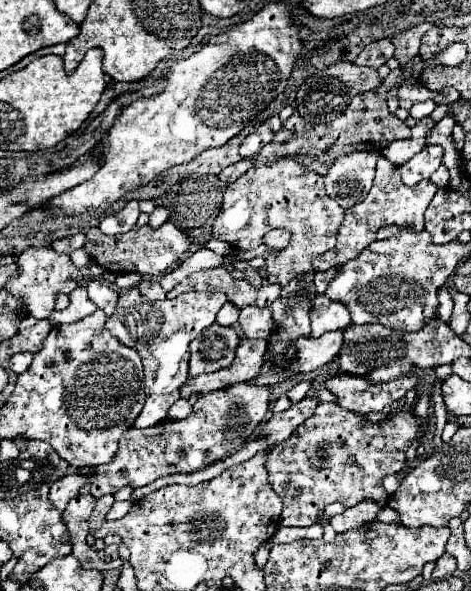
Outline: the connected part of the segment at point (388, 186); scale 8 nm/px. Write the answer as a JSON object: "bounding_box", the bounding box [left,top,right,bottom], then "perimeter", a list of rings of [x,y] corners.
{"bounding_box":[312,156,436,272],"perimeter":[[[384,156],[378,158],[378,164],[376,164],[376,178],[374,178],[374,186],[370,188],[368,196],[356,204],[354,208],[346,210],[346,216],[340,224],[340,230],[338,230],[338,244],[334,250],[322,254],[322,256],[316,256],[312,260],[312,268],[316,272],[324,272],[332,266],[342,266],[346,264],[348,260],[356,258],[368,244],[372,244],[376,240],[376,232],[382,228],[382,226],[390,226],[390,224],[414,224],[414,230],[420,232],[424,230],[424,212],[432,200],[432,196],[436,194],[436,184],[432,184],[430,180],[422,180],[418,182],[414,188],[402,184],[402,178],[398,176],[398,168],[386,160]]]}

